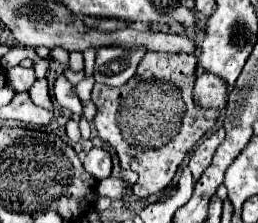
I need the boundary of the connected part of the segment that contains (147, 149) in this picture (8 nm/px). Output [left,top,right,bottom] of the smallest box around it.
[92,51,220,199]

